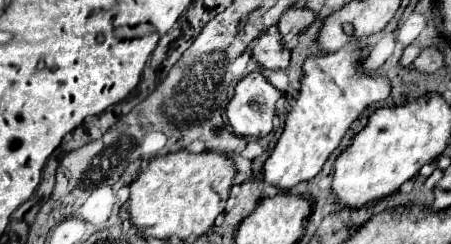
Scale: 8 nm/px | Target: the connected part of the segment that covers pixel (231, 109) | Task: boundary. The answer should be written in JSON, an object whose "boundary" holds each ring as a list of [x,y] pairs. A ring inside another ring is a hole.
{"boundary":[[[251,72],[237,86],[225,108],[233,132],[243,138],[263,138],[273,130],[275,102],[281,92],[273,88],[259,72]]]}

